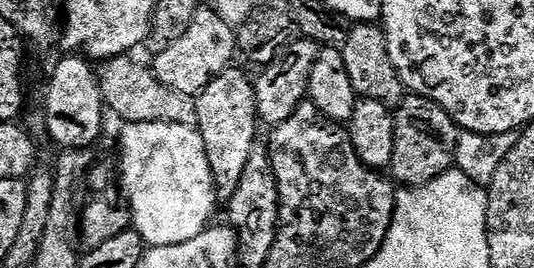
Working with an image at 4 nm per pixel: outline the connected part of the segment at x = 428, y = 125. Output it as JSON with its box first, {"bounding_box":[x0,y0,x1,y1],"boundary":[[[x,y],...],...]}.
{"bounding_box":[391,96,459,187],"boundary":[[[406,96],[400,106],[396,107],[393,123],[395,152],[391,174],[398,183],[401,181],[402,187],[427,184],[454,165],[457,157],[459,127],[453,123],[447,112],[443,112],[443,108],[439,108],[439,104],[426,98]]]}

